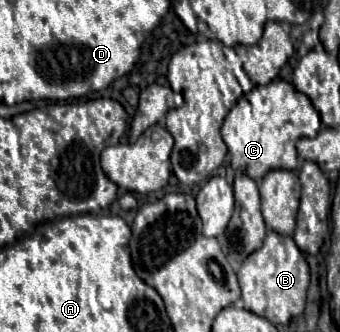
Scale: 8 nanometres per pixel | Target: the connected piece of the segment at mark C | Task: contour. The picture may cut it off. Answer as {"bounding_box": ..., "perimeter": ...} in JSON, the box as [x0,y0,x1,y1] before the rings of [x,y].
{"bounding_box":[221,78,321,180],"perimeter":[[[275,78],[267,86],[255,86],[245,98],[253,106],[253,118],[257,126],[221,126],[221,136],[229,148],[231,166],[239,172],[247,172],[253,180],[261,180],[269,170],[297,168],[297,140],[301,136],[313,138],[319,128],[321,120],[317,110],[313,108],[311,100],[301,94],[291,82]]]}

